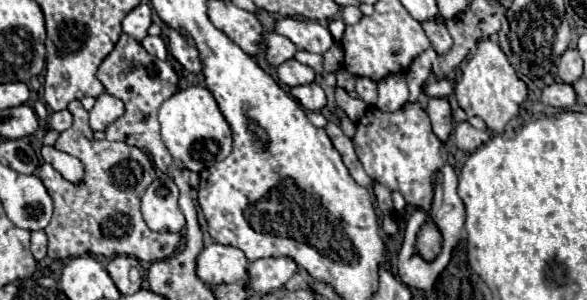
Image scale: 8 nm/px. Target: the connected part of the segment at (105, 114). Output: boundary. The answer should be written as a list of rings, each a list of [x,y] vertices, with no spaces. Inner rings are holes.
[[[102,93],[96,99],[96,105],[92,107],[90,117],[94,117],[94,121],[100,121],[100,129],[106,131],[106,127],[110,123],[114,123],[122,113],[124,113],[124,103],[120,103],[120,99],[116,99],[108,93]]]

